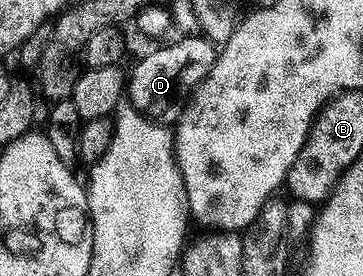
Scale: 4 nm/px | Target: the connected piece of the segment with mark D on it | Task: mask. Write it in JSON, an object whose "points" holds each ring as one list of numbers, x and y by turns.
{"points":[[194,33,177,37,170,47,161,47,150,55,145,55,127,75,127,99,130,99,132,110,151,123,162,125,176,124,181,110,189,101,193,90,201,84,203,77,217,60,218,48,200,34]]}

